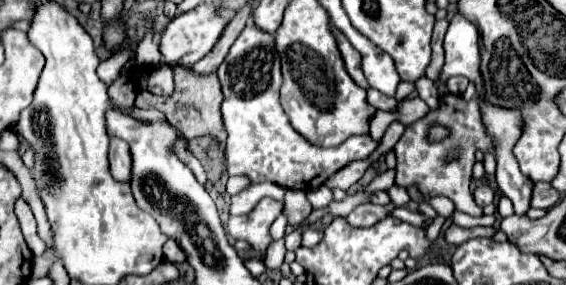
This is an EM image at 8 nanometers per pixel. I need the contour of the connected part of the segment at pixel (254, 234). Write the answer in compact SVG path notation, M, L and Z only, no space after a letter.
M265 198L255 206L251 214L229 217L227 233L234 240L249 242L249 246L259 254L265 254L267 246L271 244L269 226L281 214L281 208L283 202Z

